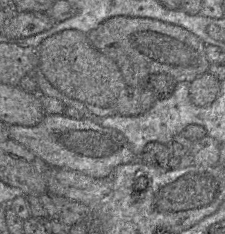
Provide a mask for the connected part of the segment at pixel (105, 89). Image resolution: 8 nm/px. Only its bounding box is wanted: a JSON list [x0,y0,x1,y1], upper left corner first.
[38,29,127,107]

